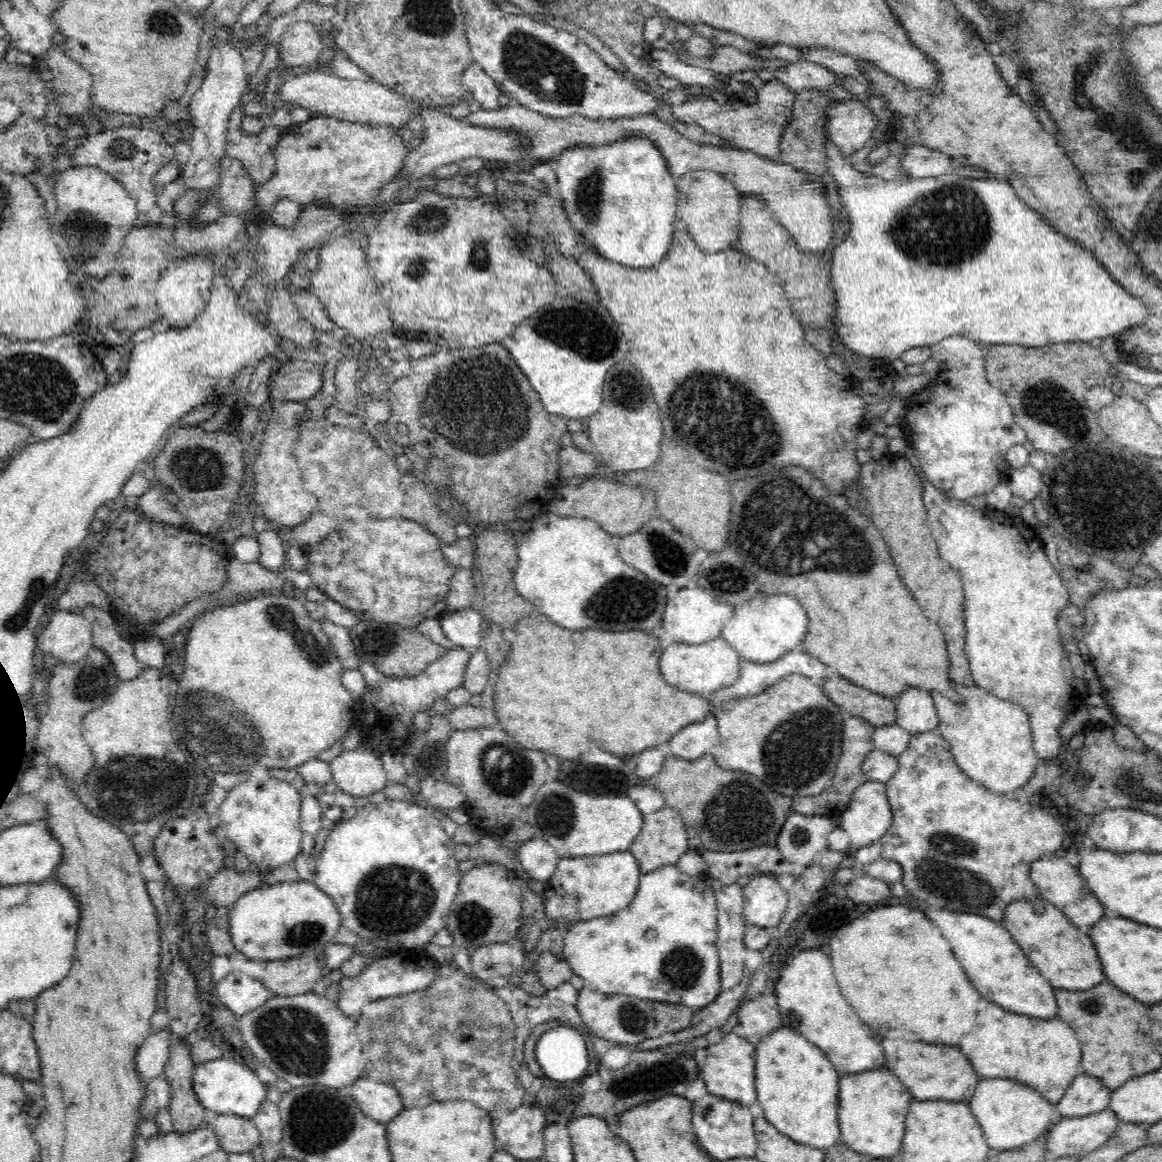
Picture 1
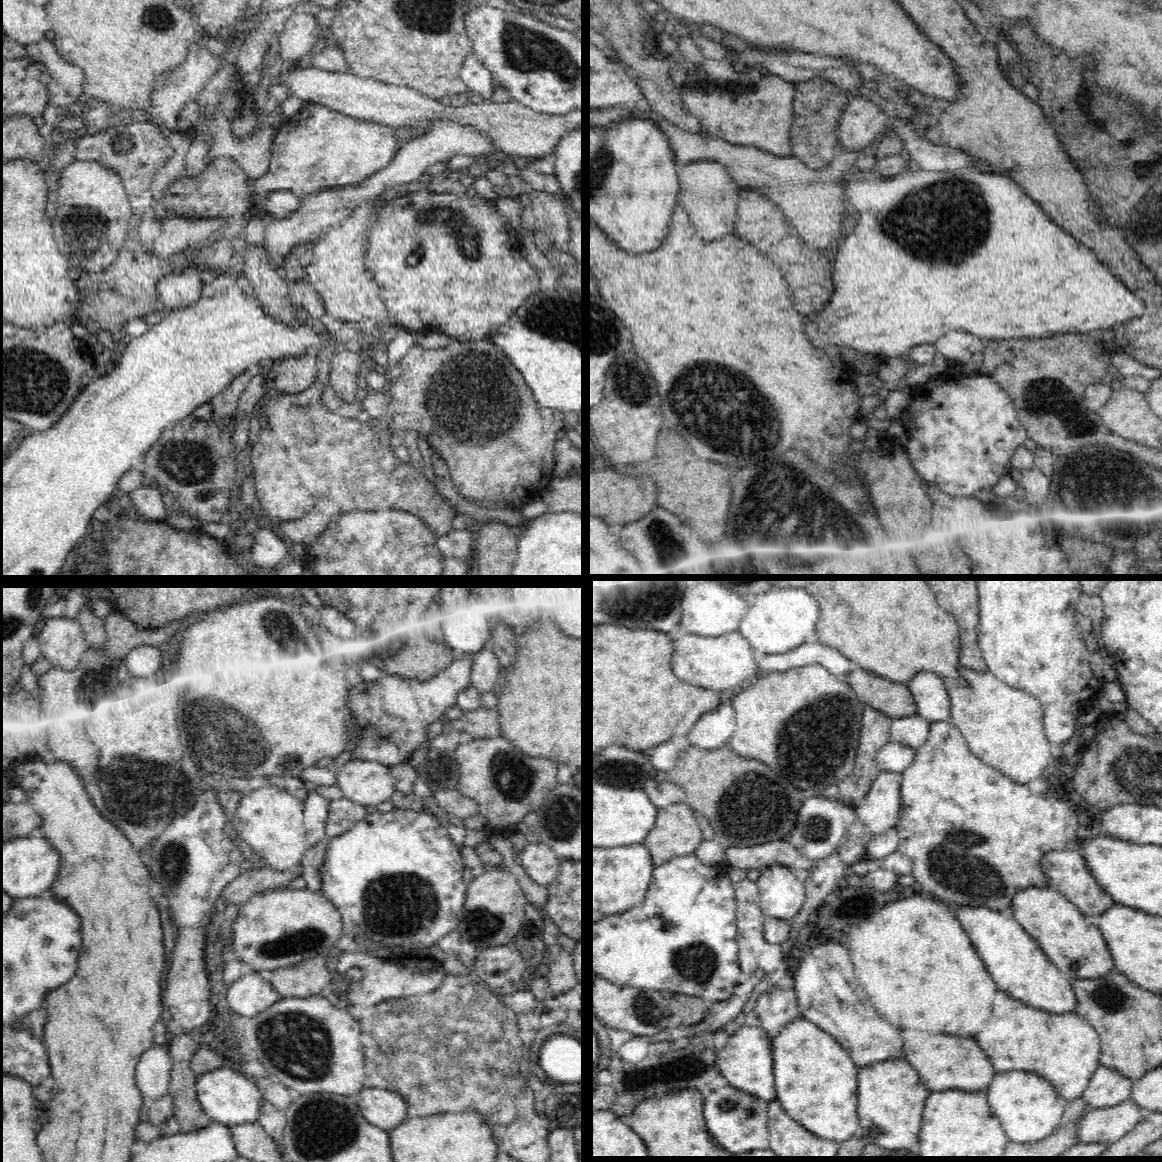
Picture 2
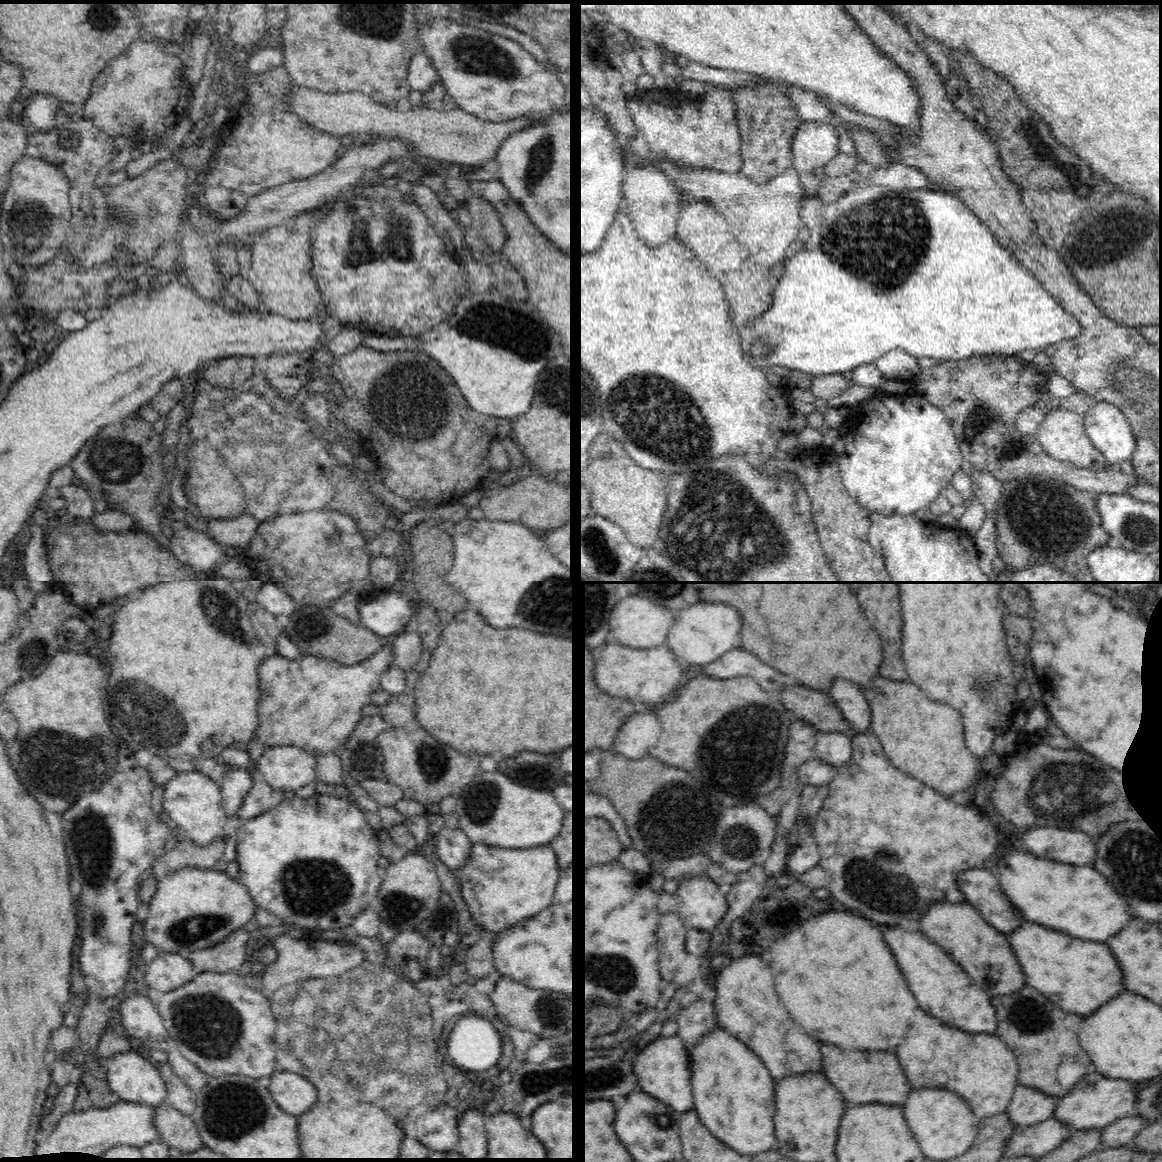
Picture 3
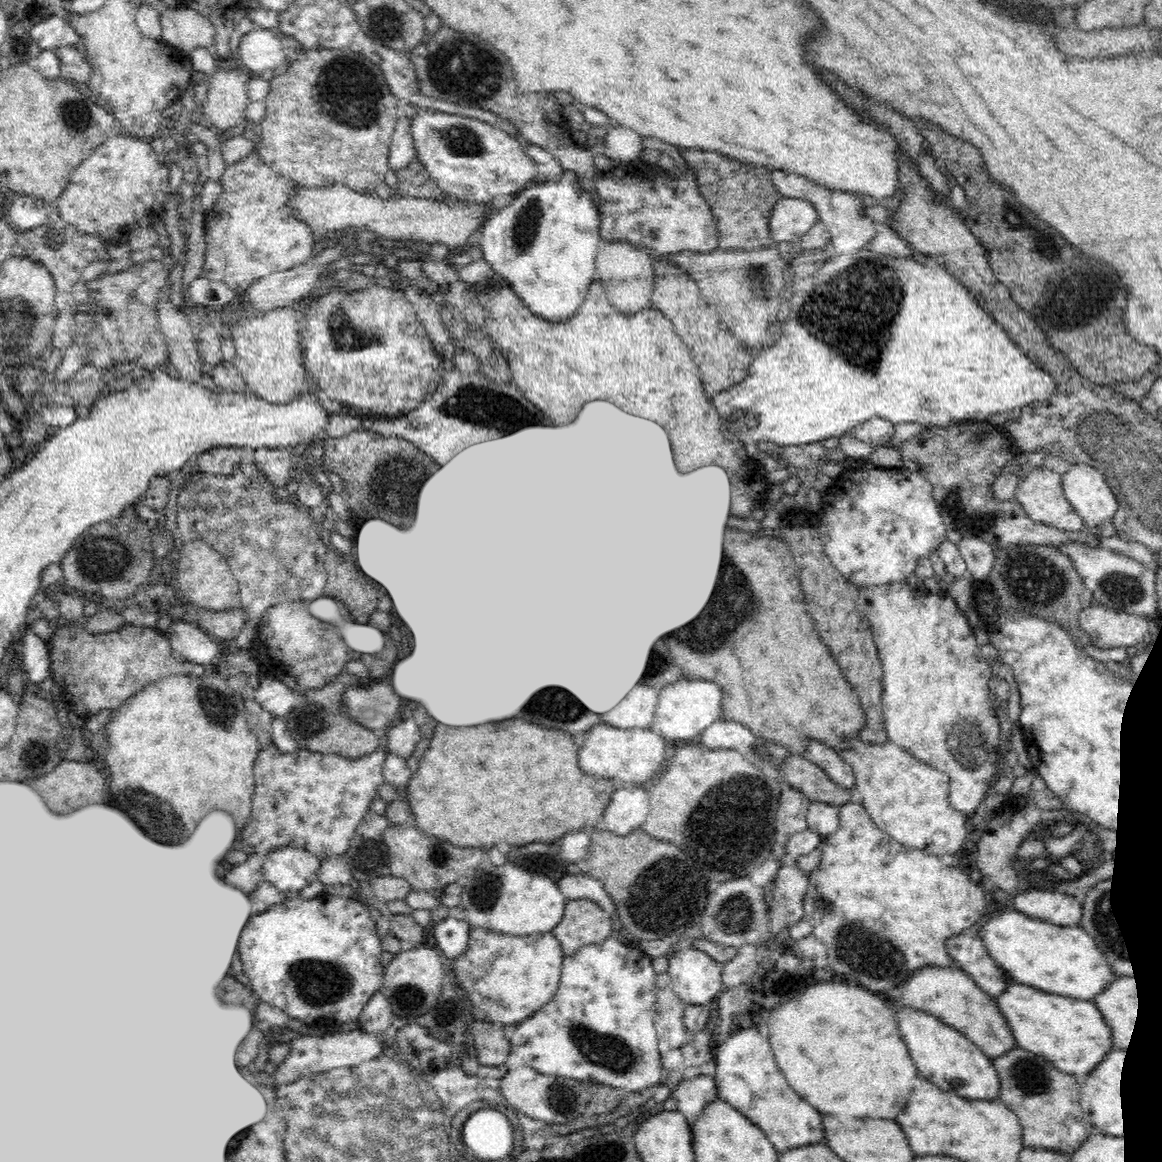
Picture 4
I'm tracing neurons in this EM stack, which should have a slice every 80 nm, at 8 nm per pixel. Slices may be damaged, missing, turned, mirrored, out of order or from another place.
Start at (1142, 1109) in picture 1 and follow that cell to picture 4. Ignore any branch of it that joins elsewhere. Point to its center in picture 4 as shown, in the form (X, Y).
(1102, 1160)

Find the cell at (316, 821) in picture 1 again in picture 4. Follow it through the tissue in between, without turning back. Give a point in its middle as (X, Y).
(240, 881)

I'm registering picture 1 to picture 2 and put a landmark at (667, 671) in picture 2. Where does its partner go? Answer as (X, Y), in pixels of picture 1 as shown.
(650, 678)

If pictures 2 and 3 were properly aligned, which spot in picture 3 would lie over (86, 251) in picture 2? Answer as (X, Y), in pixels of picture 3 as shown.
(28, 247)

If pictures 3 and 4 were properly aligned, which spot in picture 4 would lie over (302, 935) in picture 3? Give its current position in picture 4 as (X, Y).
(312, 1032)

